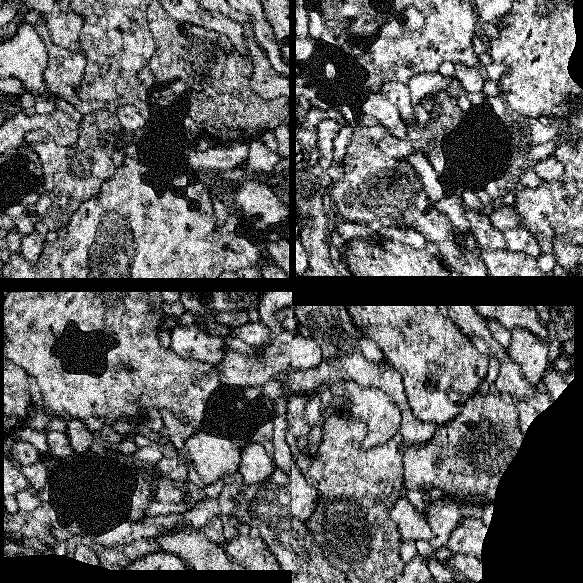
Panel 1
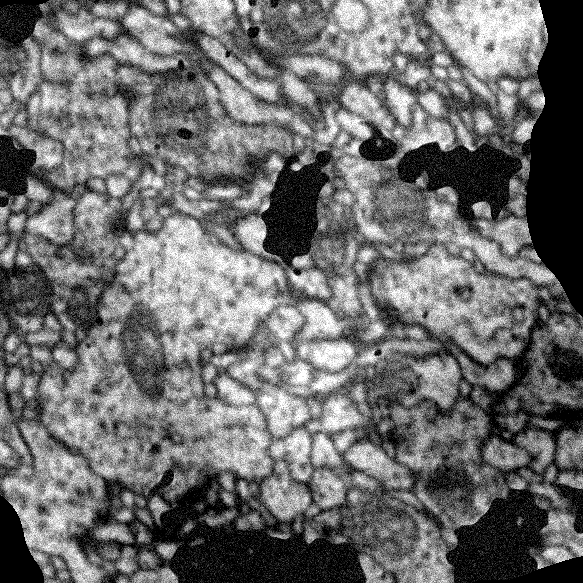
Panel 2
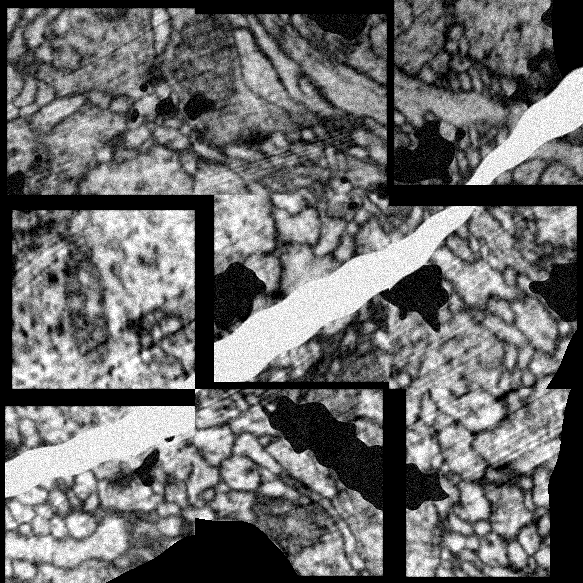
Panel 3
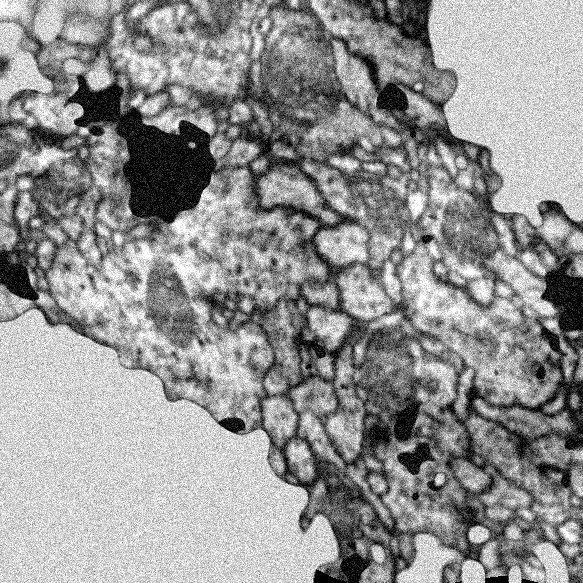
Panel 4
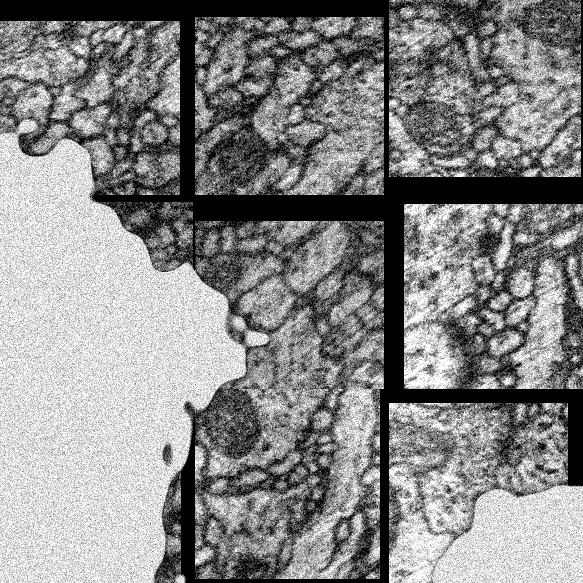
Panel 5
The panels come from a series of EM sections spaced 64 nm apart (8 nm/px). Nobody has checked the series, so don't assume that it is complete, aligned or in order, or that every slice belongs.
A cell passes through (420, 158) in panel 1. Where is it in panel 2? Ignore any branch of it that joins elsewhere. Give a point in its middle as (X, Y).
(446, 193)

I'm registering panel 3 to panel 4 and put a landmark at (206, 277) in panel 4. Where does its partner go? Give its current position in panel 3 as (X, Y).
(131, 292)

